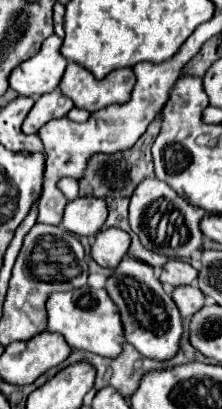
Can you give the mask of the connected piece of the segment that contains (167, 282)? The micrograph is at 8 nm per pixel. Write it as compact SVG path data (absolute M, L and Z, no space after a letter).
M170 260L160 274L160 282L168 288L176 288L176 286L190 286L194 284L198 278L198 270L192 268L188 262L184 260Z

